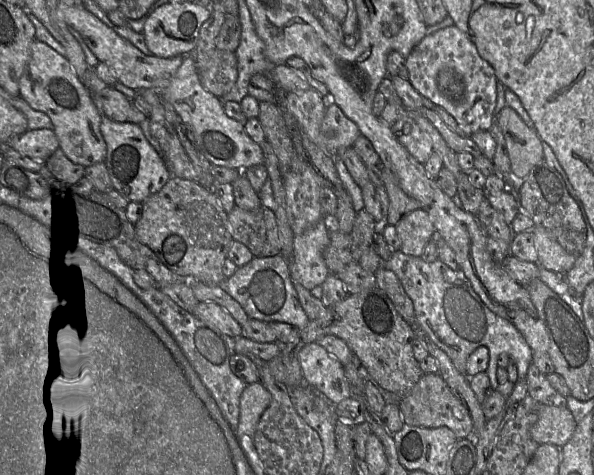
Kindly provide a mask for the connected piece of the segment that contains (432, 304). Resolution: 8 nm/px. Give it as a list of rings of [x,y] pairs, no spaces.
[[[402,251],[393,252],[383,266],[397,275],[412,300],[417,329],[447,354],[461,374],[465,375],[470,354],[479,347],[487,347],[490,357],[485,373],[489,377],[492,393],[497,391],[499,385],[496,372],[501,354],[507,354],[516,364],[518,380],[525,380],[534,352],[509,321],[493,313],[483,303],[461,269],[453,270],[439,259],[426,262],[421,257]]]

